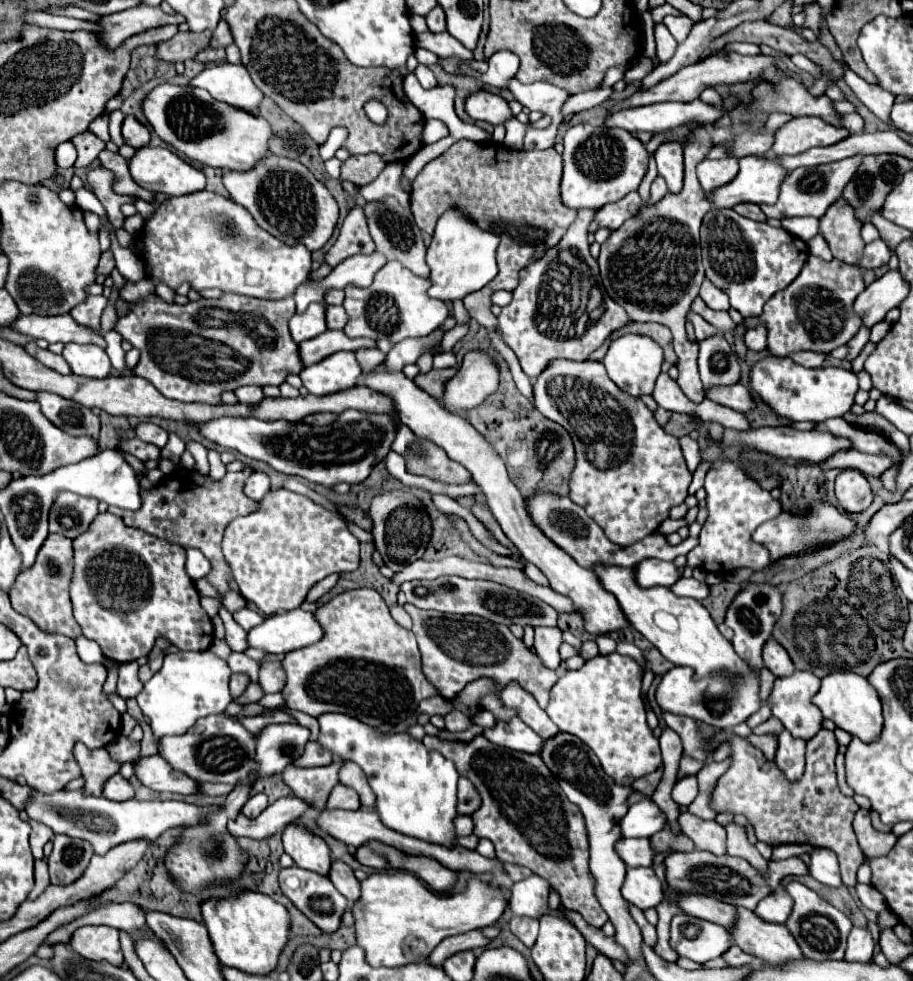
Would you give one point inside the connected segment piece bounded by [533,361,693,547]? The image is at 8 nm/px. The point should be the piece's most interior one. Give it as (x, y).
(628, 474)

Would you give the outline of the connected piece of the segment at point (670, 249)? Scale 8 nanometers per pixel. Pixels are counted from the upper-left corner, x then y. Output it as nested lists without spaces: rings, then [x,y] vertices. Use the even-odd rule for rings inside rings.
[[[705,129],[695,133],[695,139],[685,143],[685,185],[681,193],[667,193],[663,201],[653,205],[647,213],[639,213],[633,221],[625,221],[625,225],[609,235],[609,239],[601,245],[599,267],[601,279],[607,295],[619,303],[631,321],[637,323],[661,323],[671,329],[675,353],[677,353],[677,385],[681,391],[693,401],[699,403],[705,399],[705,387],[699,379],[697,369],[697,341],[691,341],[685,333],[685,317],[691,309],[691,303],[699,295],[699,287],[705,279],[705,269],[701,263],[701,247],[699,247],[699,227],[703,215],[711,209],[707,201],[707,193],[697,181],[695,167],[711,149],[709,137],[705,137]]]

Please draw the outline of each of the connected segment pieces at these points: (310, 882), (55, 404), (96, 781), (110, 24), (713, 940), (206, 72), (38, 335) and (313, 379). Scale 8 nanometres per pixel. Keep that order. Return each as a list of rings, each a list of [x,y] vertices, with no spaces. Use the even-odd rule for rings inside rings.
[[[289,867],[289,869],[281,869],[279,885],[281,885],[283,893],[291,899],[291,903],[307,919],[311,919],[323,933],[335,933],[339,929],[343,913],[349,909],[349,901],[337,889],[333,889],[333,885],[331,885],[331,881],[327,877],[321,877],[321,875],[313,873],[313,871],[301,869],[301,867]]]
[[[47,391],[37,393],[37,403],[41,405],[43,415],[59,429],[71,435],[89,435],[99,439],[99,417],[91,409]]]
[[[81,743],[75,745],[75,761],[79,763],[83,777],[85,777],[85,791],[93,795],[103,795],[105,781],[115,775],[121,767],[107,749],[89,749]]]
[[[137,5],[133,9],[105,15],[101,21],[97,21],[101,27],[99,37],[105,41],[105,45],[119,45],[131,35],[163,27],[163,25],[181,25],[185,23],[185,17],[181,13],[165,13],[161,7],[151,7],[151,5]]]
[[[679,913],[671,921],[671,945],[679,957],[707,963],[731,947],[731,933],[717,923]]]
[[[227,61],[219,65],[209,65],[199,75],[195,75],[189,85],[209,91],[211,97],[217,101],[251,113],[257,113],[257,105],[263,97],[257,85],[253,85],[247,69],[243,65],[233,65]]]
[[[21,315],[13,323],[13,329],[31,335],[33,339],[45,339],[47,343],[93,343],[99,345],[101,349],[107,347],[101,335],[79,325],[71,315],[55,315],[55,317]]]
[[[341,351],[317,365],[305,367],[299,377],[303,379],[303,385],[309,389],[309,393],[323,397],[359,385],[361,373],[363,371],[355,359],[355,353]]]

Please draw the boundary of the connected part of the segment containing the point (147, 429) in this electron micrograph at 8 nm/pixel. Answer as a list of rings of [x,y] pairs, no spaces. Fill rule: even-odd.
[[[141,423],[139,427],[135,427],[135,435],[141,441],[157,445],[159,449],[163,449],[167,445],[167,439],[169,439],[169,433],[165,429],[161,429],[159,425],[153,425],[153,423]]]

